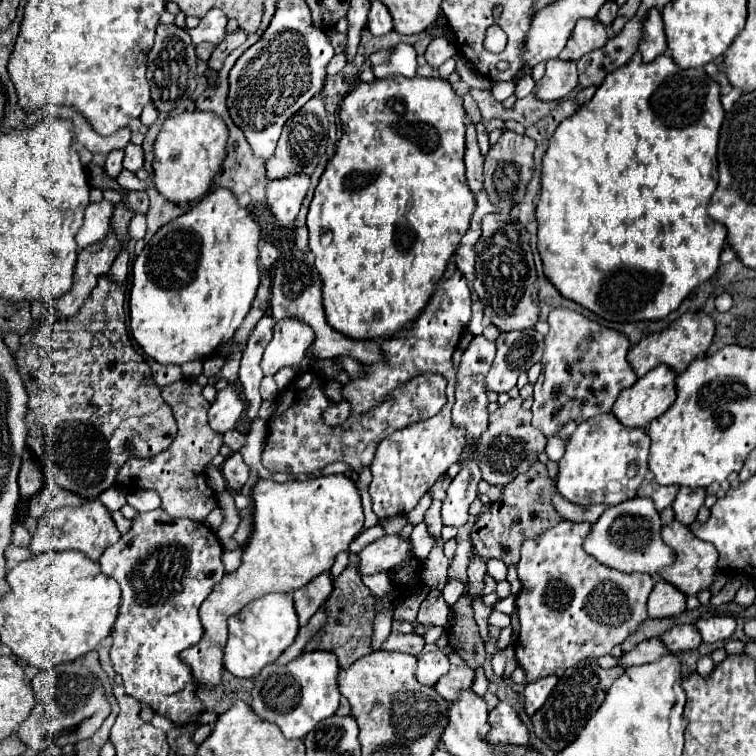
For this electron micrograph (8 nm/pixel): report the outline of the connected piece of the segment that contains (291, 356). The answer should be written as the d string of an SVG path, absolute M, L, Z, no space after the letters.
M279 320L275 324L273 340L265 348L261 368L265 376L275 376L281 368L289 366L295 370L307 370L307 352L315 340L313 328L299 324L299 320Z

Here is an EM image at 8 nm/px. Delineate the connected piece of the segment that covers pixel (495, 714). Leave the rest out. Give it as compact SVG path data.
M499 702L489 712L489 724L491 730L485 736L489 744L517 744L517 746L529 744L525 724L519 720L517 712L507 702Z

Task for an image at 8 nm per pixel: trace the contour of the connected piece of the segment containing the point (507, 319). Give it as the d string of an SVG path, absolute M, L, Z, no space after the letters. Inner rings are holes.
M487 214L483 234L475 244L475 292L483 304L483 314L499 332L529 330L539 322L539 304L535 290L535 264L525 226L505 214Z

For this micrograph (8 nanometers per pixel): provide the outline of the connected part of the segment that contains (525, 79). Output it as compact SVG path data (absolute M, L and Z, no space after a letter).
M521 74L517 80L515 80L515 98L525 98L527 94L531 94L533 92L533 86L535 86L535 82L533 82L533 78L531 78L531 74Z

